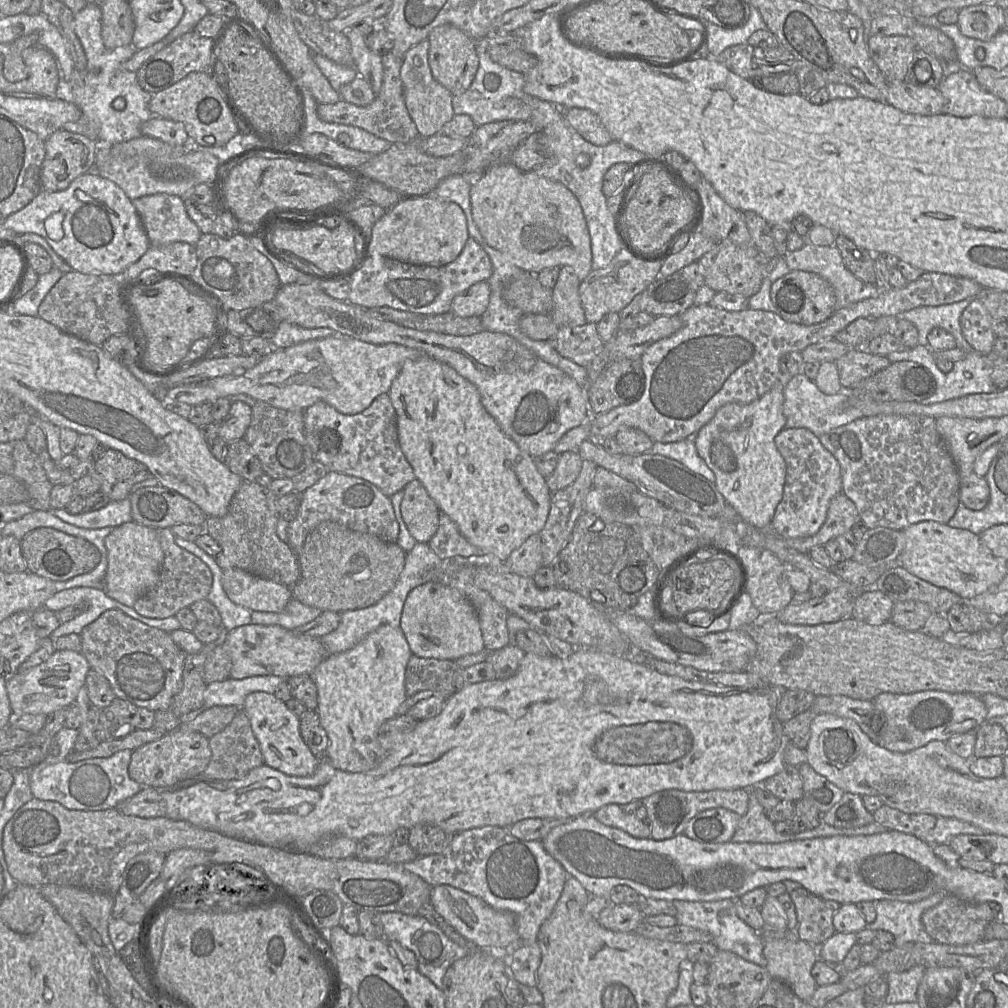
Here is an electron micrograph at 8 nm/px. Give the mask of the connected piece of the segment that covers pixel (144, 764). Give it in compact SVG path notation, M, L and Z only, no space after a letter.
M178 728L158 740L133 750L128 773L130 778L142 787L170 789L176 784L202 776L210 760L209 739L199 732Z

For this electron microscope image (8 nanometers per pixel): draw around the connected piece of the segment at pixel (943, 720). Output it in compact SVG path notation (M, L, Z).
M939 690L910 694L884 692L872 701L883 716L883 727L878 731L877 745L892 752L909 752L933 740L946 742L954 735L976 730L986 721L987 716L987 708L981 696L972 693Z

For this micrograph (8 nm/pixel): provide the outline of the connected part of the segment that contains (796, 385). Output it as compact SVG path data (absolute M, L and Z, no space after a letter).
M798 373L788 381L784 392L783 411L786 417L785 428L806 428L818 438L830 431L846 425L860 417L862 412L849 405L850 391L842 387L839 393L826 395L814 381L804 373Z

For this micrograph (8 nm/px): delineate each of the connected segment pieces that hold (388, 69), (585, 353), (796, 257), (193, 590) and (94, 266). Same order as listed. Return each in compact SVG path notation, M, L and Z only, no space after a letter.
M391 51L384 54L381 58L383 65L383 83L380 92L371 104L357 106L342 99L335 104L318 103L318 116L325 122L360 127L391 144L415 141L419 136L419 132L407 110L403 84L400 77L403 59L398 58Z
M596 323L576 326L565 324L548 341L561 356L583 367L587 367L604 346Z
M806 243L799 250L786 252L785 260L790 270L815 273L824 278L832 286L836 297L835 311L856 302L872 298L880 291L876 284L863 282L847 269L836 244L816 246L812 243Z
M171 528L156 529L157 536L164 553L164 561L156 585L140 597L133 609L140 615L164 619L199 600L207 599L213 583L212 572L197 556L178 546Z
M96 172L78 176L63 191L41 190L28 205L6 217L3 224L18 235L25 233L40 235L74 271L83 274L110 274L120 278L123 271L138 261L150 247L149 238L132 200L117 184Z

